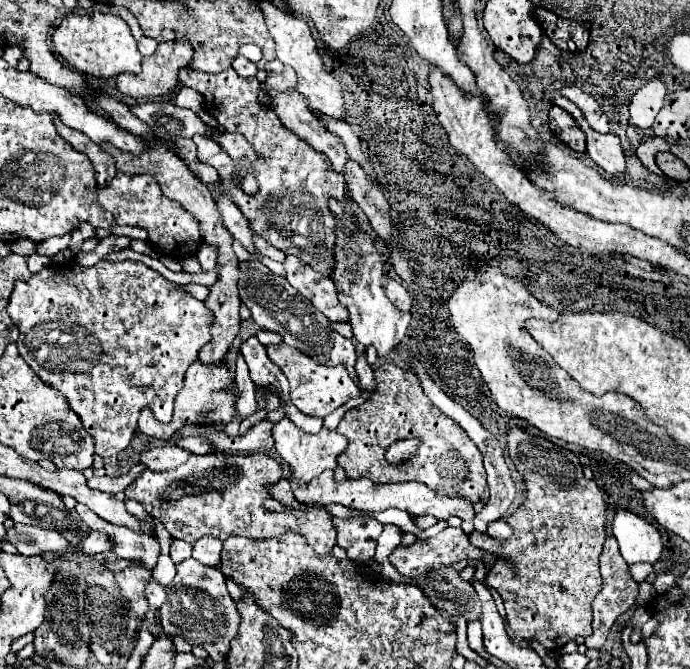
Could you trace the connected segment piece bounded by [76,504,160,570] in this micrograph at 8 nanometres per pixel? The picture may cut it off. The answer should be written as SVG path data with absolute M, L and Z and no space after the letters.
M78 504L78 514L80 518L88 524L90 530L98 530L104 532L108 536L112 536L112 552L122 558L122 560L130 560L136 566L142 566L144 570L154 570L158 556L160 556L160 544L158 538L152 534L140 534L134 532L126 526L116 526L110 524L106 520L102 520L98 514L94 514L90 508L86 508L84 504Z

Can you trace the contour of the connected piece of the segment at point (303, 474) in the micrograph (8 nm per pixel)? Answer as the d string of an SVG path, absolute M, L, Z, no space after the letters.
M282 418L278 424L274 424L274 428L272 428L272 434L274 434L274 440L276 440L276 452L278 452L278 456L288 464L288 468L290 468L290 478L288 478L288 482L290 482L290 486L292 486L292 492L296 490L296 488L300 488L302 484L306 484L308 480L312 480L312 478L316 478L318 474L322 474L324 470L334 470L338 464L336 464L336 456L340 454L340 452L344 452L344 448L346 448L346 444L348 444L348 440L342 436L342 434L338 434L338 432L334 432L334 430L326 430L326 428L322 428L318 434L306 434L306 432L300 432L294 424L292 424L292 420L288 420L288 418Z

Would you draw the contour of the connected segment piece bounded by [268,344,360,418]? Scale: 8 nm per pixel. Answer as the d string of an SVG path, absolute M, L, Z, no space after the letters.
M270 344L268 346L268 358L286 374L286 378L290 382L292 404L300 412L306 412L308 416L324 418L326 414L330 414L338 406L342 406L346 400L360 396L360 388L356 388L354 380L350 378L348 370L343 365L330 368L330 366L318 364L312 358L304 356L298 348L292 348L286 344Z

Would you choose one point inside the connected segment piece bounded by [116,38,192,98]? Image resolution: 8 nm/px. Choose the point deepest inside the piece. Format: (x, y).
(159, 76)

